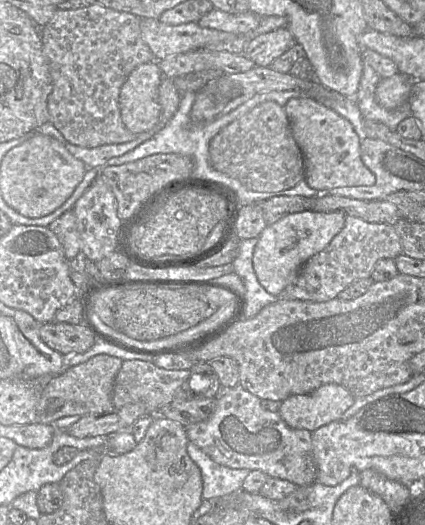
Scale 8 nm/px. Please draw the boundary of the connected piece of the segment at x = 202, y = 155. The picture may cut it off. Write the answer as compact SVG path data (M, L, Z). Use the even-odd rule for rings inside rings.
M285 90L285 91L267 91L254 95L252 98L232 110L228 114L211 122L193 122L190 118L190 111L194 103L197 92L188 91L181 94L179 106L172 118L160 128L150 139L144 141L134 149L127 153L113 157L107 160L106 166L117 166L124 163L129 163L154 154L175 153L190 157L193 161L193 170L191 175L187 178L198 179L200 181L210 183L221 187L229 193L229 195L239 204L248 205L252 203L259 203L264 200L271 199L278 196L304 196L308 198L315 198L321 193L309 187L305 179L301 180L293 188L286 189L279 192L255 192L247 189L237 179L232 178L224 173L213 169L209 164L208 146L210 140L219 133L223 128L239 119L253 108L266 101L274 101L280 106L284 107L287 101L291 98L305 98L308 94L299 90Z

